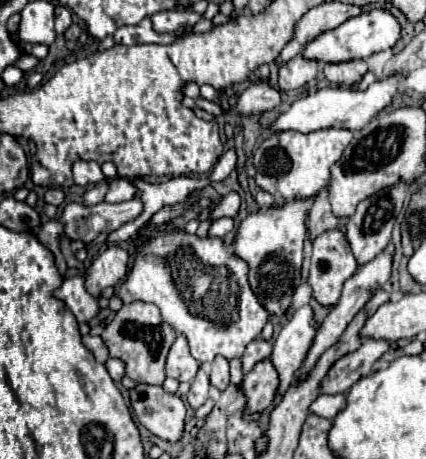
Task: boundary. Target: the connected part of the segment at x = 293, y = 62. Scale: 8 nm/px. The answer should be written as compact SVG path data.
M302 55L292 57L288 63L280 65L278 69L278 89L280 91L290 91L306 85L310 79L316 77L318 63L316 61L306 61Z

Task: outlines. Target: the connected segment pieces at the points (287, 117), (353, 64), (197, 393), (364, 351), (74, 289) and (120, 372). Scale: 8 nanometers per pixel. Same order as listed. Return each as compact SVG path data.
M400 75L394 77L386 77L382 81L372 83L366 91L356 91L356 89L346 89L346 87L324 87L312 95L300 97L298 101L294 101L290 105L288 111L284 111L270 127L272 133L282 133L282 131L298 131L298 133L314 133L314 131L322 131L322 129L348 129L348 131L358 131L362 129L366 123L370 123L372 117L376 117L382 109L386 109L392 101L392 97L396 95L398 89L398 81Z
M346 61L342 65L324 65L324 75L334 85L358 85L368 71L364 61Z
M200 369L198 375L194 377L192 381L192 387L190 387L190 393L188 393L188 403L192 409L198 409L206 403L208 399L208 389L210 389L210 381L208 381L208 375Z
M364 339L362 347L338 359L322 383L322 393L348 393L350 387L372 373L374 363L390 349L390 341Z
M82 277L66 279L62 283L62 287L54 291L54 295L66 303L66 307L74 313L78 323L86 323L86 321L94 319L98 315L98 311L100 311L98 299L90 297L90 293L84 287Z
M110 357L110 359L106 361L106 369L108 369L110 377L112 377L116 383L120 383L120 379L126 375L126 365L124 365L122 359L114 359L114 357Z

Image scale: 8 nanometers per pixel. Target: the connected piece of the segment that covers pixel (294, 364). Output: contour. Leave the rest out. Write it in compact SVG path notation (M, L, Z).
M310 305L296 309L294 317L282 327L280 335L274 341L274 351L270 361L278 371L278 395L284 395L290 383L294 381L298 369L302 367L310 345L316 337L316 323L312 319Z

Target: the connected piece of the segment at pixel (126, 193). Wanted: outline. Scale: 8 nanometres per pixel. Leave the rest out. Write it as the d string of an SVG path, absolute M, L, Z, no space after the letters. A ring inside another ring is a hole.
M118 177L118 179L112 179L112 181L110 181L110 189L108 189L104 201L106 201L106 203L120 203L120 201L132 199L134 195L136 195L134 185L132 185L128 179Z

